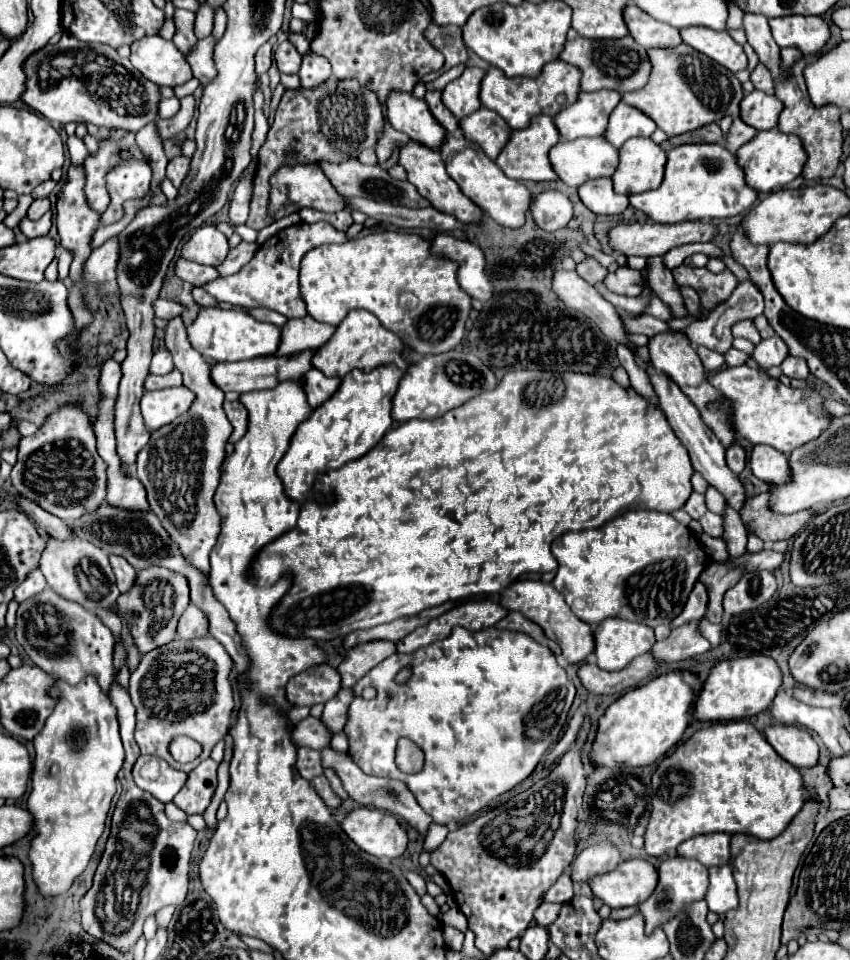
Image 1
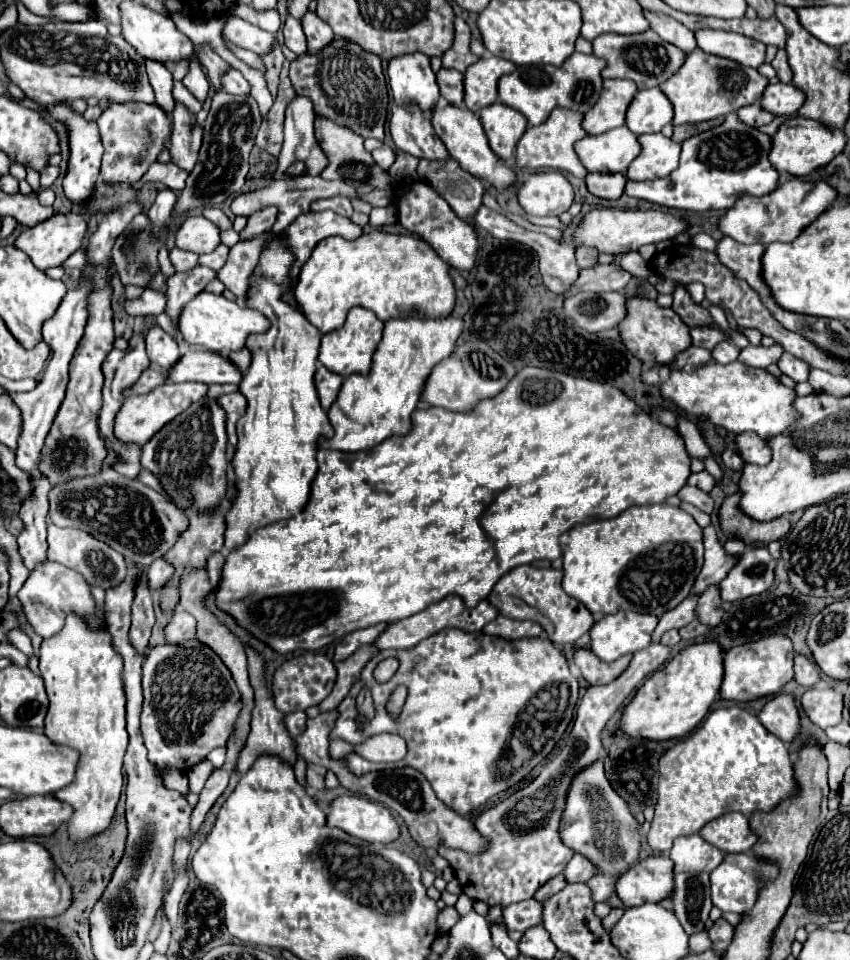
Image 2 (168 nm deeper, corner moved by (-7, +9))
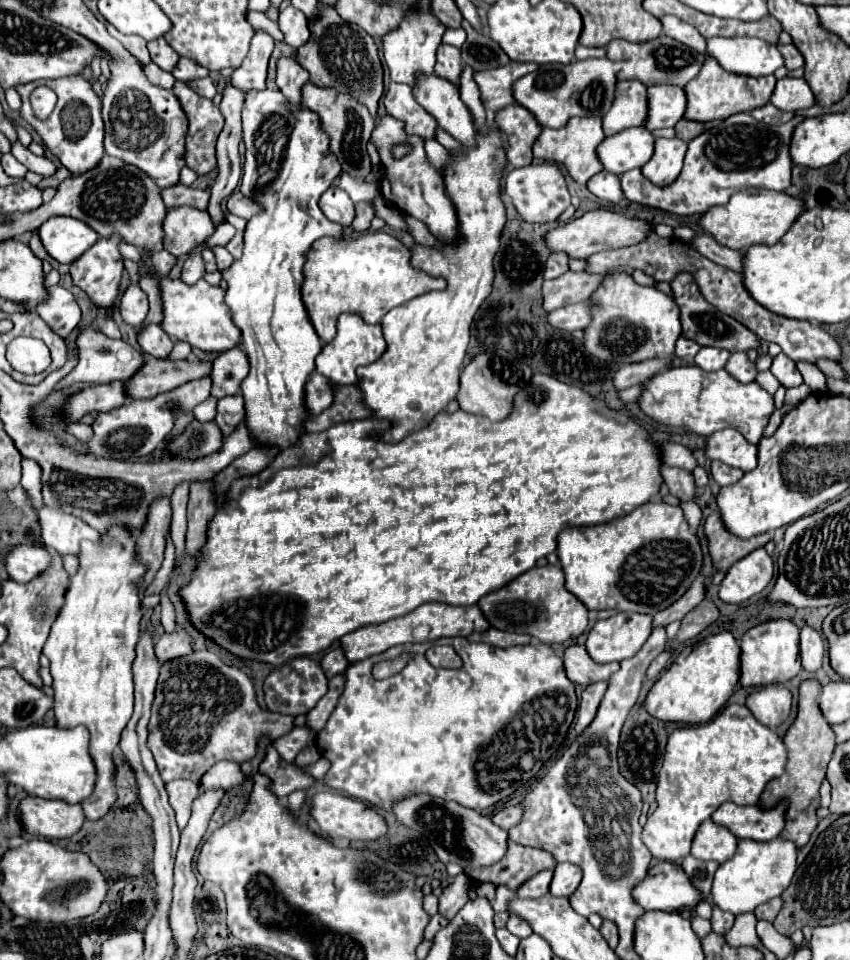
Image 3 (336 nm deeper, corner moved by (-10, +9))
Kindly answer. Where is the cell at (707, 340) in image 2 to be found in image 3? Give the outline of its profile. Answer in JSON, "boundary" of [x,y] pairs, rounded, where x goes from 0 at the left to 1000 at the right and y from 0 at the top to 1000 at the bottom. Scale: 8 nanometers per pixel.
{"boundary":[[[799,352],[794,358],[794,371],[801,375],[813,375],[822,367],[822,358],[808,352]]]}

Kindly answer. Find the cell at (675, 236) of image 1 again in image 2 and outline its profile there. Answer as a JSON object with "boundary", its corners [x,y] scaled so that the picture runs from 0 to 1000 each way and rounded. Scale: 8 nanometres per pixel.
{"boundary":[[[706,217],[696,219],[687,225],[680,242],[675,244],[678,254],[701,256],[706,263],[734,265],[751,260],[758,254],[772,254],[779,250],[793,250],[798,244],[809,240],[809,231],[788,221],[776,219],[725,219],[725,217]]]}

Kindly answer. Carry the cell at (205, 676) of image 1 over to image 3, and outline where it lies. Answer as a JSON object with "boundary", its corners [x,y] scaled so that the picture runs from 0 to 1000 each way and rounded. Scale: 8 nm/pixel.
{"boundary":[[[236,677],[189,692],[173,777],[182,788],[192,815],[218,810],[234,817],[236,808],[253,794],[293,794],[302,788],[307,769],[324,771],[342,758],[342,746],[324,744],[305,735],[298,710],[288,700]]]}

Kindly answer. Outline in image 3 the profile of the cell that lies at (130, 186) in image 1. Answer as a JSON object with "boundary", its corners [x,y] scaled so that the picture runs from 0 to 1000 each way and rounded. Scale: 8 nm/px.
{"boundary":[[[116,248],[84,275],[86,296],[105,306],[109,317],[128,323],[140,306],[145,269],[138,260],[142,248]]]}

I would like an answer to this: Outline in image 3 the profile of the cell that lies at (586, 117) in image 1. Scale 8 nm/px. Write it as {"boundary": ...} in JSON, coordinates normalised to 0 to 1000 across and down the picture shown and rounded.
{"boundary":[[[752,83],[726,85],[724,106],[709,123],[712,142],[721,142],[735,133],[756,131],[761,127],[761,90]]]}

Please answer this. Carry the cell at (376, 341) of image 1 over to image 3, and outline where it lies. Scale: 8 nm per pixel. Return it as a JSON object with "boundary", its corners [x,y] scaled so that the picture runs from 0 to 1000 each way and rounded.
{"boundary":[[[399,327],[396,350],[387,358],[380,360],[380,365],[371,373],[371,381],[373,381],[375,390],[380,390],[382,394],[387,394],[394,400],[396,398],[399,400],[420,400],[422,394],[420,394],[418,385],[422,381],[432,381],[432,379],[441,377],[444,373],[448,373],[453,363],[455,363],[455,358],[453,358],[446,338],[434,340],[432,335],[422,333],[422,329],[418,329],[418,327]]]}

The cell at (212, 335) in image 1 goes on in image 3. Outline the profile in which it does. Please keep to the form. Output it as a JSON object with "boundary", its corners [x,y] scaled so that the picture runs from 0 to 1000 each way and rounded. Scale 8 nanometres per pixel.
{"boundary":[[[199,288],[187,292],[189,302],[189,321],[192,335],[189,342],[208,354],[222,356],[227,363],[236,363],[244,367],[265,367],[281,358],[284,344],[276,340],[272,325],[265,317],[265,302],[260,298],[248,298],[241,292],[222,298],[213,290],[201,292]]]}

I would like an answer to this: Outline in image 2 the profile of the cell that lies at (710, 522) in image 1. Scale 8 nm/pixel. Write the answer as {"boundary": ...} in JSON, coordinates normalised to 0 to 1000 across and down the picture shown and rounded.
{"boundary":[[[807,504],[807,506],[798,513],[798,519],[800,519],[802,523],[816,525],[819,529],[824,529],[824,531],[831,533],[831,535],[838,535],[838,533],[840,533],[840,521],[838,521],[838,517],[831,515],[831,513],[826,513],[826,510],[821,510],[821,508],[816,508],[816,506],[809,506],[809,504]]]}

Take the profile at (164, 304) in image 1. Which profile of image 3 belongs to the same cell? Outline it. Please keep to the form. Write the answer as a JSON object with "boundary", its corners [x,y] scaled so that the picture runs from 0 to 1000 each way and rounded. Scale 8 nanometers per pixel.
{"boundary":[[[154,296],[154,298],[147,302],[147,306],[142,308],[140,325],[142,325],[142,331],[145,331],[149,338],[154,338],[154,340],[161,342],[161,340],[171,333],[171,329],[173,329],[173,325],[175,325],[173,306],[171,306],[164,298]]]}

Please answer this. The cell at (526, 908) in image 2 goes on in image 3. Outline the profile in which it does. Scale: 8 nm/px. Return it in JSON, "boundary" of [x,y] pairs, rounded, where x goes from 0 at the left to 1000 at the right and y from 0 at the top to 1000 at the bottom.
{"boundary":[[[601,954],[601,956],[599,956],[599,960],[596,960],[596,969],[599,969],[601,973],[606,973],[608,977],[620,977],[620,975],[625,973],[622,963],[615,960],[615,958],[608,956],[608,954]]]}

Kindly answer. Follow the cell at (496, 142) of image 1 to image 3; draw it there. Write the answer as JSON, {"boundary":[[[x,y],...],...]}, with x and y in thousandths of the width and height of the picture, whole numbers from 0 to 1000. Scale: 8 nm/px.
{"boundary":[[[601,108],[587,117],[582,117],[582,127],[587,135],[596,140],[596,167],[601,175],[613,175],[625,171],[627,160],[625,152],[636,140],[636,131],[629,121],[611,108]]]}

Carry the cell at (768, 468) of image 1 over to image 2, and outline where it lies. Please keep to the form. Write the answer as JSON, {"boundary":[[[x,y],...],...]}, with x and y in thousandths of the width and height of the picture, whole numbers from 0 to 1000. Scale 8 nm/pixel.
{"boundary":[[[875,450],[866,454],[866,463],[868,463],[868,473],[885,483],[899,485],[908,479],[908,469],[904,469],[904,460],[896,458],[892,452],[885,450]]]}

